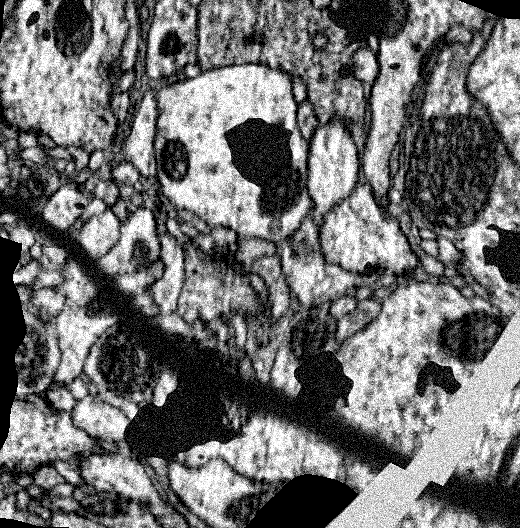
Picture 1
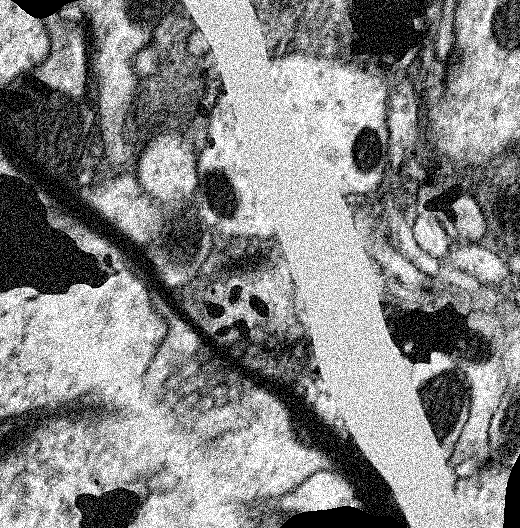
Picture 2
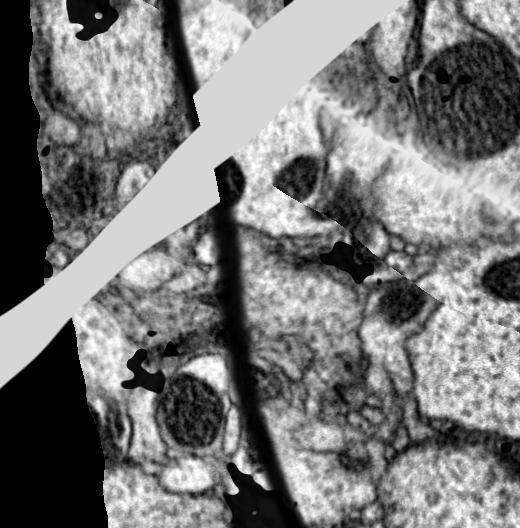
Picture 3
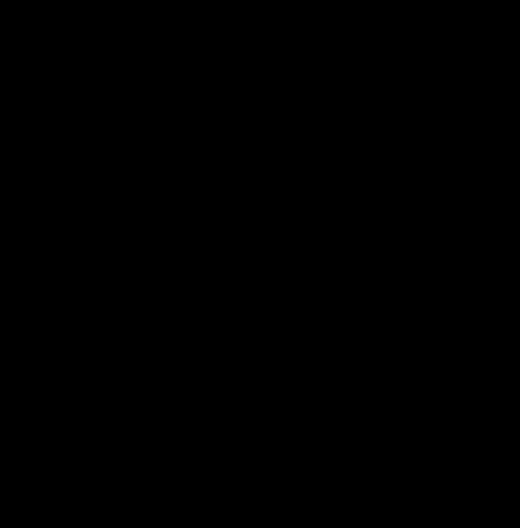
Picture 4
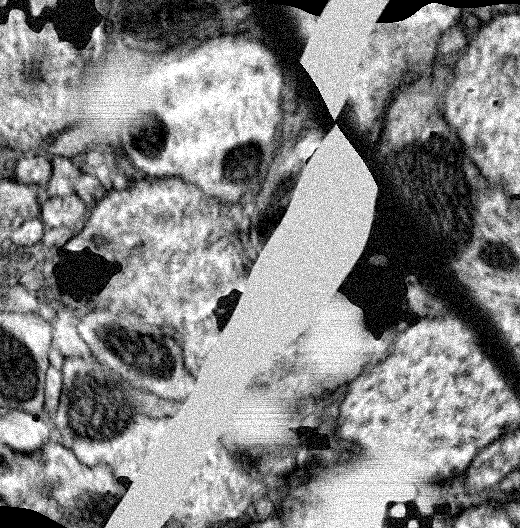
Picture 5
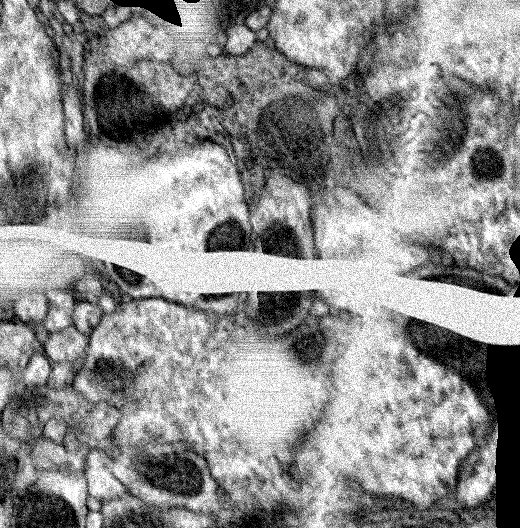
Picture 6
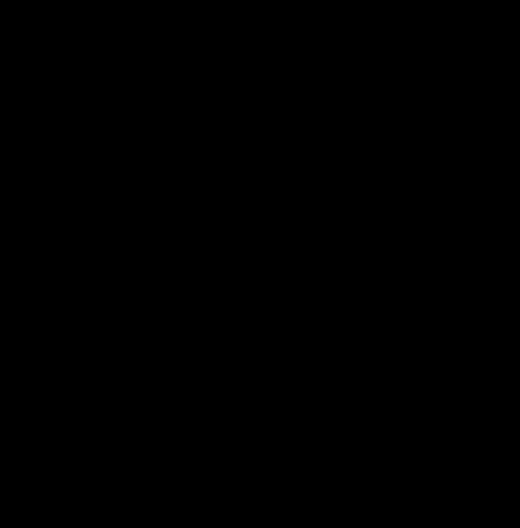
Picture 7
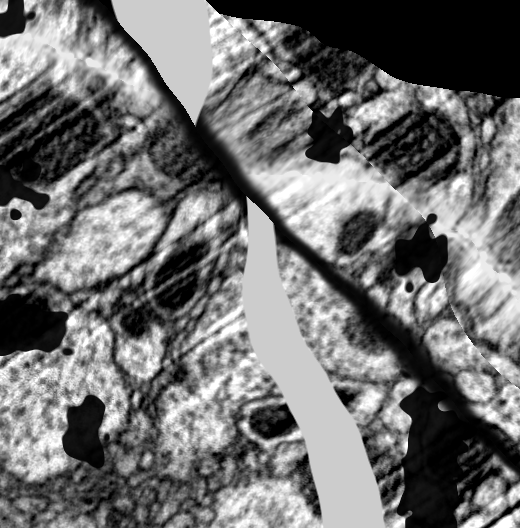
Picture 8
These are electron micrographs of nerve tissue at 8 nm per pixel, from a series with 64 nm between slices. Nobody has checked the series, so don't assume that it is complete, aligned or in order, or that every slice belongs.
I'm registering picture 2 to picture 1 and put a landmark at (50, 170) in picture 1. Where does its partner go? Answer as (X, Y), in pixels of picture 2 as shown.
(489, 183)

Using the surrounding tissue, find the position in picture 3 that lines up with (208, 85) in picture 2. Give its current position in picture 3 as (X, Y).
(246, 0)

